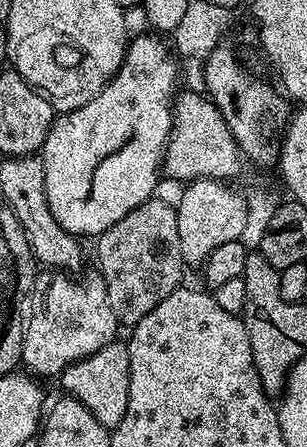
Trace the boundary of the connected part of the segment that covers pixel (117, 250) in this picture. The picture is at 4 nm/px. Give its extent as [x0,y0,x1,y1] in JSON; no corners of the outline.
[97,198,185,329]

